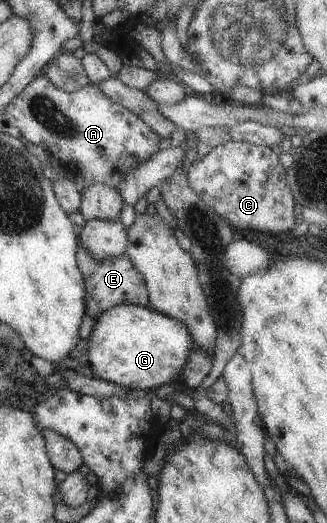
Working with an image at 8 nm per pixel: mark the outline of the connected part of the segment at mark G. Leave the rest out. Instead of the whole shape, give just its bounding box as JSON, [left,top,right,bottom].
[83,304,194,390]

